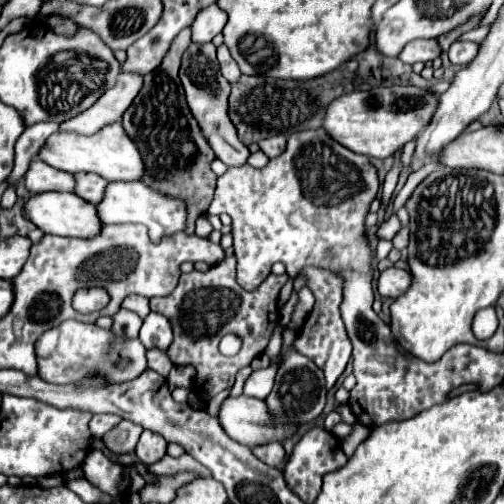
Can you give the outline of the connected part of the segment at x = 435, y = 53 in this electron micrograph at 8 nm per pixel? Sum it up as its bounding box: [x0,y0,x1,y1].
[399,39,441,65]

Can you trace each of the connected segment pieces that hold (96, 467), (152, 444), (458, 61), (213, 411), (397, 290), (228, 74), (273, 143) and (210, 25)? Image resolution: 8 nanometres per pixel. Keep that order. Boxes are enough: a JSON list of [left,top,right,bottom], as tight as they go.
[[81,449,123,499],[135,431,167,465],[447,41,479,65],[206,388,231,417],[377,267,413,299],[217,45,241,83],[259,135,287,157],[191,3,227,43]]

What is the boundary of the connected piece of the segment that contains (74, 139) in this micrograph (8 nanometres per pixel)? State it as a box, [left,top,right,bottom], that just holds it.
[37,123,143,181]

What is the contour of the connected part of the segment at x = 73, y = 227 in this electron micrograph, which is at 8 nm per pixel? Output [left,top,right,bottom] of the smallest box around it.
[23,191,101,237]

